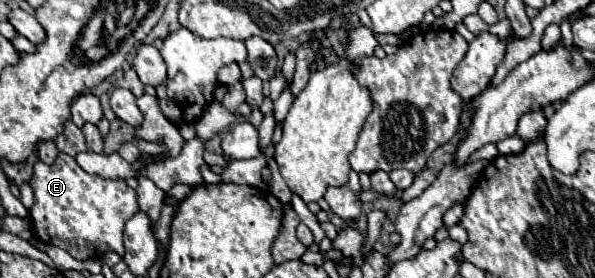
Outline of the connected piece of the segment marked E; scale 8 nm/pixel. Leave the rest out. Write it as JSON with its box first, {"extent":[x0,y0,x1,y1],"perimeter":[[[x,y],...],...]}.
{"extent":[30,154,140,262],"perimeter":[[[60,154],[52,166],[40,160],[34,164],[32,188],[34,206],[30,218],[40,242],[54,244],[82,262],[100,258],[106,252],[124,256],[124,224],[140,210],[136,192],[124,180],[104,182],[102,176],[96,178],[96,174],[84,172],[72,156]]]}

